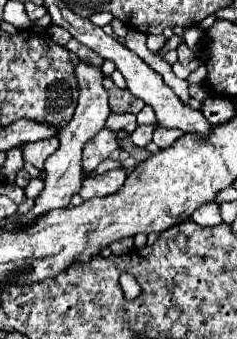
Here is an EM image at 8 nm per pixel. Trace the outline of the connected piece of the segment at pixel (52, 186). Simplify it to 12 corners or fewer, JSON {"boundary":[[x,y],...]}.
{"boundary":[[75,67],[79,103],[45,161],[45,189],[19,221],[67,207],[79,191],[83,145],[109,115],[101,67]]}

